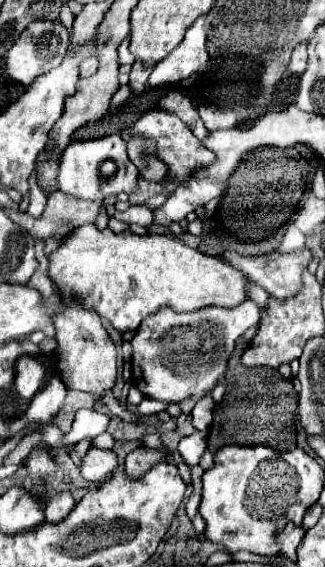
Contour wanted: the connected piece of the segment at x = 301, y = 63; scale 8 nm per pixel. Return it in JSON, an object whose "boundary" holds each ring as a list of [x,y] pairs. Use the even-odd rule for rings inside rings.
{"boundary":[[[300,43],[294,51],[292,51],[292,57],[290,57],[290,63],[288,63],[288,71],[290,73],[304,73],[306,69],[306,59],[308,59],[308,53],[306,53],[306,43]]]}

